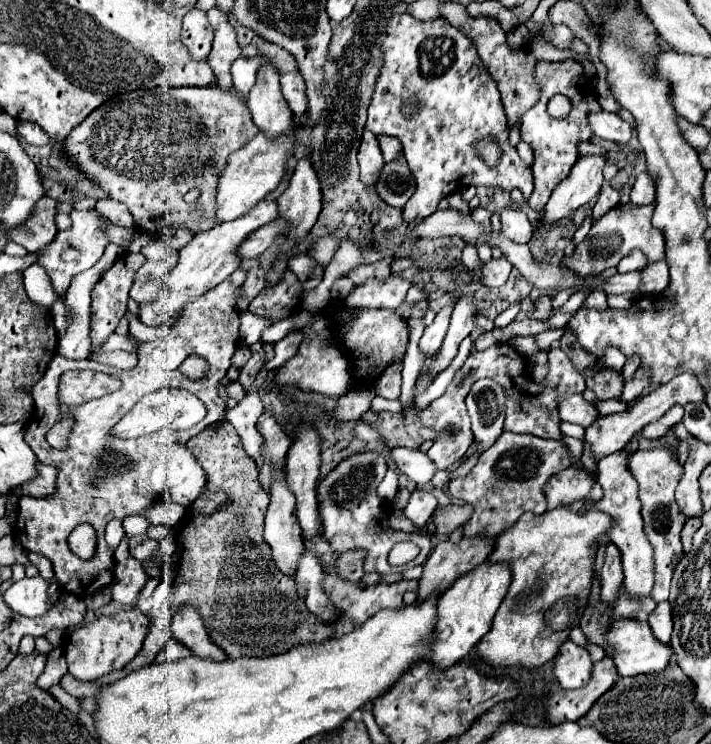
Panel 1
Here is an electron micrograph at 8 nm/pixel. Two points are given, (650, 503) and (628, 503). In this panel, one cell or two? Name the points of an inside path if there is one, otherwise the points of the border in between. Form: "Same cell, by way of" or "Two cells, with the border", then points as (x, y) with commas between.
Two cells, with the border (628, 459), (629, 470), (633, 473), (638, 484), (641, 516), (644, 522), (645, 534), (654, 550), (653, 558)

